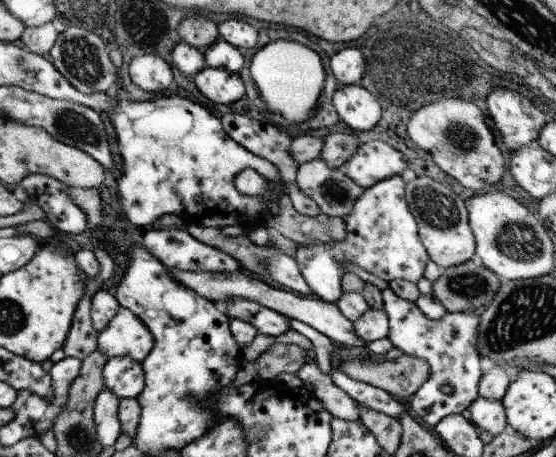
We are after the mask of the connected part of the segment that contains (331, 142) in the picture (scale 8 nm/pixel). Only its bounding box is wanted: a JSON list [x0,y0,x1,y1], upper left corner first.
[320,132,361,169]

